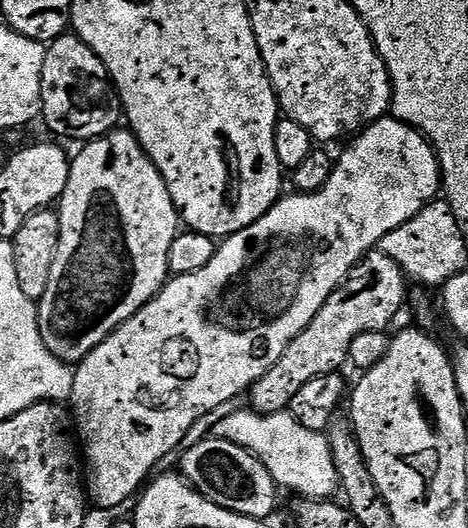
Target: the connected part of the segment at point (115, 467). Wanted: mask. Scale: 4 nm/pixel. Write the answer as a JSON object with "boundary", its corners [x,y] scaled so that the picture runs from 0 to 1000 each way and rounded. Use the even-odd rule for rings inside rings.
{"boundary":[[[818,223],[803,229],[801,235],[784,235],[741,273],[748,275],[733,284],[731,297],[720,297],[709,330],[688,358],[679,364],[637,364],[626,367],[628,371],[605,369],[553,417],[538,420],[528,432],[517,432],[494,447],[481,449],[459,468],[457,487],[432,509],[357,528],[335,561],[327,561],[291,597],[267,606],[231,642],[214,648],[214,655],[205,655],[205,663],[188,669],[175,680],[175,688],[158,697],[154,788],[162,797],[162,818],[171,828],[173,847],[179,850],[179,922],[190,945],[199,953],[203,947],[209,953],[203,956],[212,964],[246,966],[244,962],[256,960],[278,938],[284,941],[297,930],[295,920],[314,915],[316,903],[323,900],[318,894],[370,848],[387,850],[391,847],[389,831],[404,822],[406,809],[421,799],[423,788],[470,771],[472,765],[487,763],[489,758],[504,756],[517,741],[524,744],[611,669],[613,655],[662,614],[667,602],[692,580],[692,572],[714,555],[716,545],[748,521],[756,502],[784,477],[806,472],[825,443],[863,428],[938,369],[944,356],[944,318],[936,313],[936,294],[927,290],[927,278],[919,275],[917,265],[880,237],[868,235],[859,227]]]}

